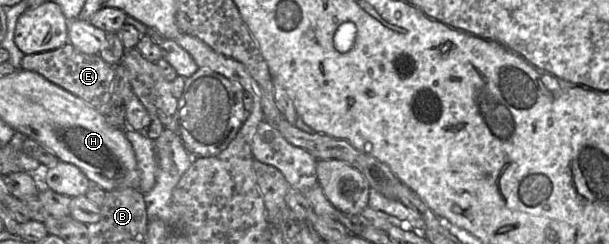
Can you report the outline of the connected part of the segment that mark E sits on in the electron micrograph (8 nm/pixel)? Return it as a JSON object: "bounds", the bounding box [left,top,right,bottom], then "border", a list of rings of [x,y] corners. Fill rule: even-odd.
{"bounds":[21,44,116,115],"border":[[[72,44],[51,51],[24,55],[21,68],[40,74],[50,82],[83,99],[103,115],[110,113],[111,86],[116,65],[106,63],[99,54],[86,54]]]}

